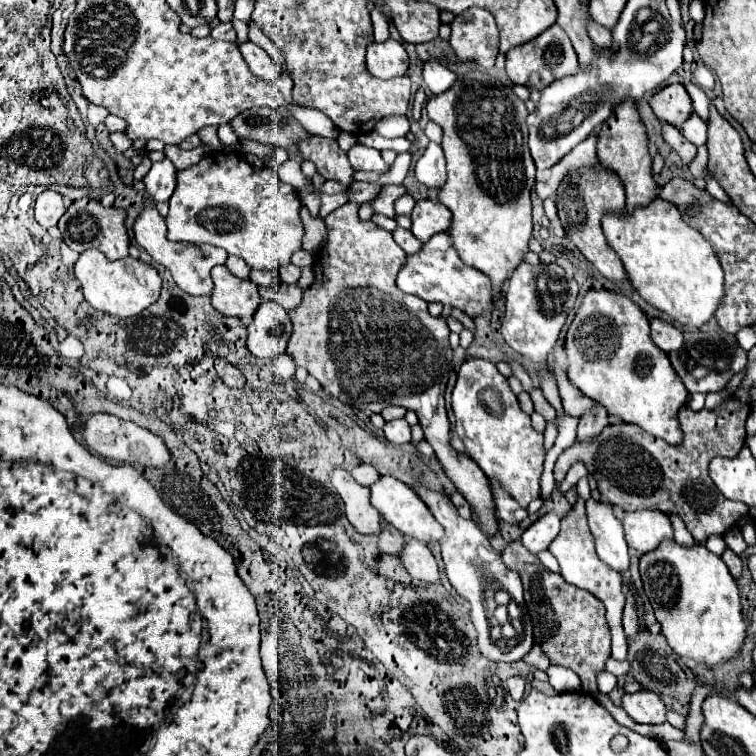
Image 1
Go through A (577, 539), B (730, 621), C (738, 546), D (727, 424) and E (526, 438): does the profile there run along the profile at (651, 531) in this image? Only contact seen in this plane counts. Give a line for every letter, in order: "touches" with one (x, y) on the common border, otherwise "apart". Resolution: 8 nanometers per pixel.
A: apart
B: touches (657, 546)
C: apart
D: touches (647, 508)
E: apart

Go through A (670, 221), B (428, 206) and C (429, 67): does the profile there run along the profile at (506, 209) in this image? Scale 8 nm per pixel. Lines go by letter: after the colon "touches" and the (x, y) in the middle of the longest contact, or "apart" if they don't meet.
A: apart
B: touches (448, 208)
C: touches (446, 89)

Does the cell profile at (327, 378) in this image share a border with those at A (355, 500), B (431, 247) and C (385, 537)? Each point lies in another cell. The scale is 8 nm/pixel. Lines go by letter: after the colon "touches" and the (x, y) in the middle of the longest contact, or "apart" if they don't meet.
A: apart
B: touches (403, 290)
C: apart

